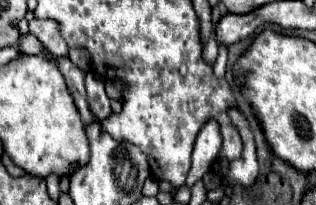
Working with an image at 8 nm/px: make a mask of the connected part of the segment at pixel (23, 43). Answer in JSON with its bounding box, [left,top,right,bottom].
[18,34,42,54]

